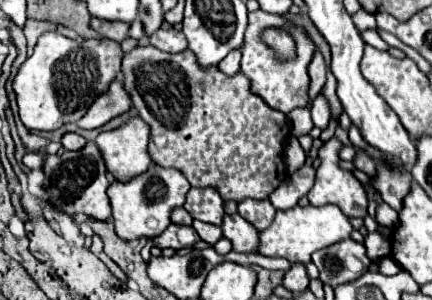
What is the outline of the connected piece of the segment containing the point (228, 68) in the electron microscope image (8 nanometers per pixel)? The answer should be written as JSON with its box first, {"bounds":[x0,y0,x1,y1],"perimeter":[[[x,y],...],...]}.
{"bounds":[218,50,240,76],"perimeter":[[[232,50],[232,52],[218,64],[218,68],[220,68],[224,74],[228,74],[228,76],[236,74],[236,72],[240,70],[240,50]]]}

